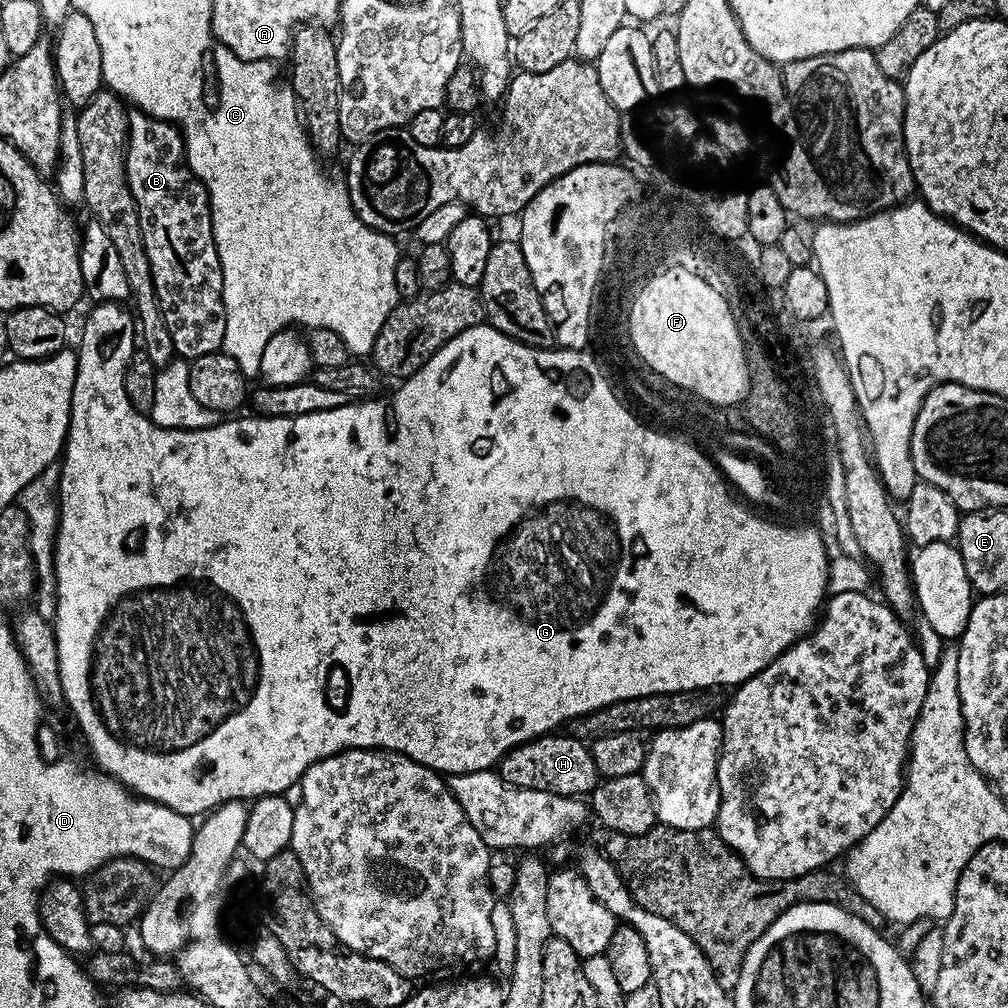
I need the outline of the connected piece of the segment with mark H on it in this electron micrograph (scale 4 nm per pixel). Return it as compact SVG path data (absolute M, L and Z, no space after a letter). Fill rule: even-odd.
M564 732L548 733L513 748L500 760L498 771L504 782L523 789L542 790L573 798L587 795L599 784L600 775L585 741Z

